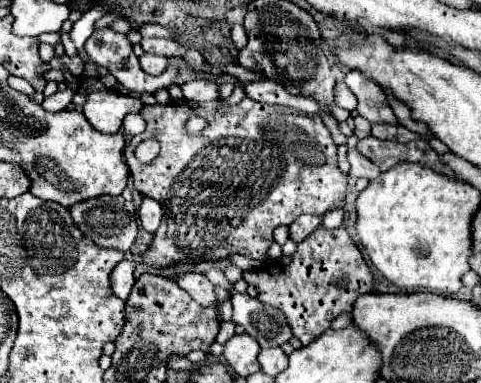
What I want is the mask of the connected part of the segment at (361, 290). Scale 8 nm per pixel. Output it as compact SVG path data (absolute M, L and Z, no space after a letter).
M320 224L304 242L298 244L290 266L244 272L244 280L258 288L258 300L262 304L270 304L284 312L294 336L304 346L328 330L338 314L350 312L358 296L374 292L372 270L344 226L326 230Z

